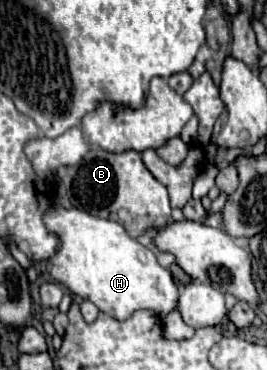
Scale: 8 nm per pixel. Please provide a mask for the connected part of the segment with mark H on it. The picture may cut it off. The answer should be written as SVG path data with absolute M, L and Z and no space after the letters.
M52 204L44 212L44 224L48 232L60 238L56 254L46 260L46 270L72 294L94 302L102 312L118 320L130 318L140 308L150 308L164 318L176 308L178 288L170 270L162 268L154 252L130 238L118 222L90 216L78 208Z

